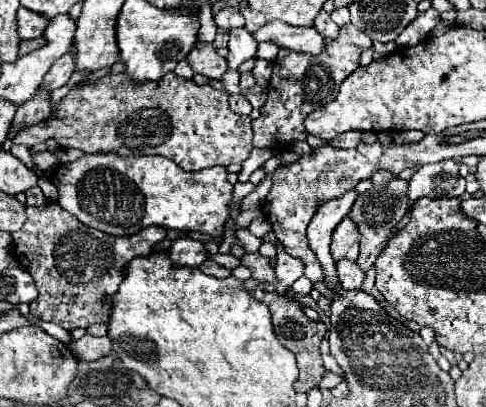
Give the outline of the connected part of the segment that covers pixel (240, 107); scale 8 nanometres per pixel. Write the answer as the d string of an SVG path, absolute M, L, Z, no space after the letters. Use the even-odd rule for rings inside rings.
M240 93L230 95L228 103L230 103L230 109L232 109L234 113L240 113L240 115L250 115L250 111L252 111L252 105L250 105L250 103L246 101L246 97L242 97Z

